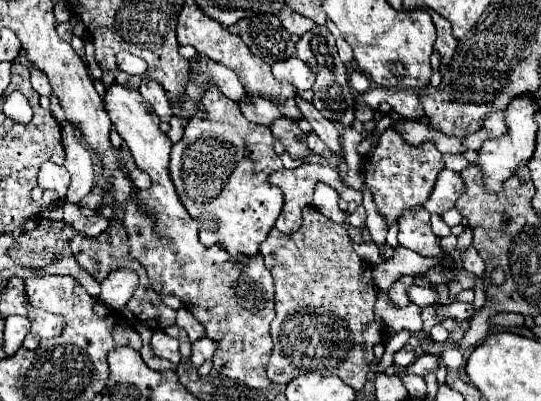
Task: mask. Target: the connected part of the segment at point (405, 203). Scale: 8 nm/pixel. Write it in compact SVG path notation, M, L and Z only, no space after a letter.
M389 127L379 135L375 149L365 155L363 159L363 179L365 187L371 191L373 201L377 205L377 213L393 225L403 213L423 209L425 201L429 199L437 173L445 167L441 153L435 149L433 143L423 143L421 147L407 145L401 135Z

